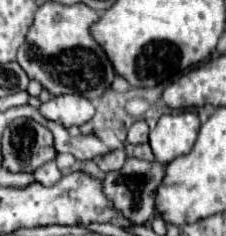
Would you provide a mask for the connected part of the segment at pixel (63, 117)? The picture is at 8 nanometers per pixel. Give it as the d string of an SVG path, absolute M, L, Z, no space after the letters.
M66 94L66 96L56 96L50 102L40 106L40 114L46 116L48 120L60 122L62 126L82 126L90 122L96 114L94 106L90 100L78 96L78 94Z

